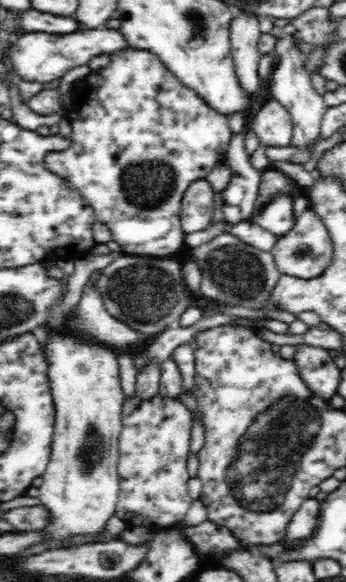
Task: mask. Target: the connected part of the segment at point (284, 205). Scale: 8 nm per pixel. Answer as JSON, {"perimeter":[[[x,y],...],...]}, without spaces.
{"perimeter":[[[288,194],[275,196],[258,212],[252,222],[278,237],[288,234],[297,216],[293,213],[293,200],[293,196]]]}

